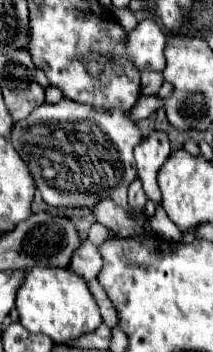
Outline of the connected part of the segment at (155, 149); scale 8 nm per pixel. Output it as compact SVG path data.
M153 129L143 141L135 147L135 161L137 161L137 175L143 181L143 189L147 197L159 205L159 183L157 183L157 171L165 163L165 159L171 153L171 143L165 131Z

